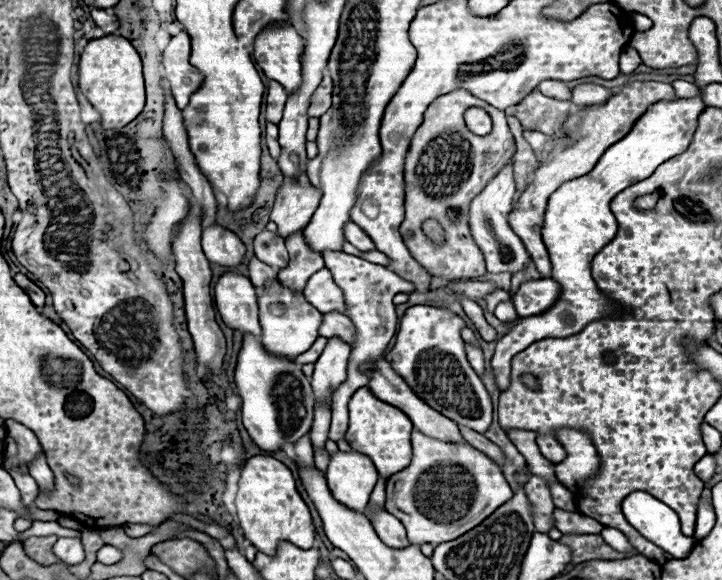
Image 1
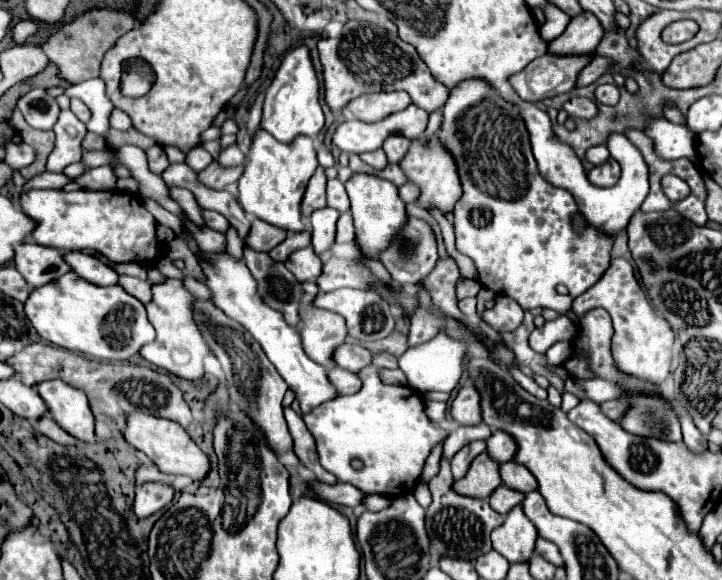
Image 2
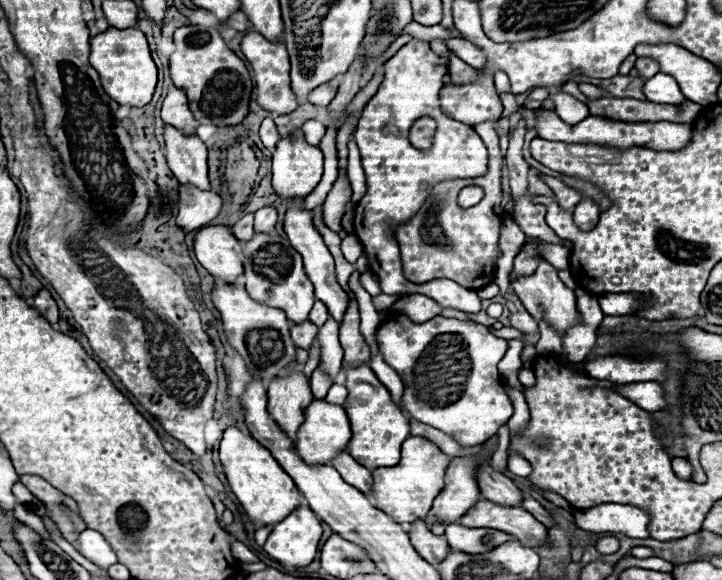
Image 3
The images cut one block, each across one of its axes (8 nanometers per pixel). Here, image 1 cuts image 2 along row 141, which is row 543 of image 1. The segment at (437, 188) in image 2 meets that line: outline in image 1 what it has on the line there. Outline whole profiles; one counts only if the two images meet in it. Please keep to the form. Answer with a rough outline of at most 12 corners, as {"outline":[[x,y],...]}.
{"outline":[[412,430],[384,504],[410,544],[454,540],[514,496],[468,444]]}

